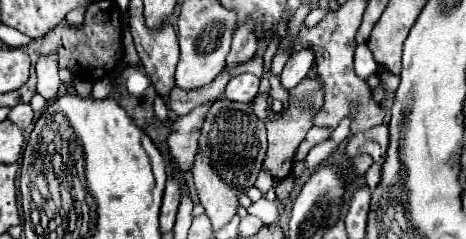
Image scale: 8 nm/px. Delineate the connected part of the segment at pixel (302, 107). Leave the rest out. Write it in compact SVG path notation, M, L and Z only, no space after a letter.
M306 77L302 83L298 83L294 89L288 91L288 109L282 113L280 119L270 119L268 109L270 109L270 95L262 93L252 101L252 109L266 123L268 131L268 153L264 159L264 169L276 177L276 179L286 179L292 173L294 167L294 155L306 133L314 127L314 113L320 111L324 103L324 91L322 91L322 81L318 77Z

